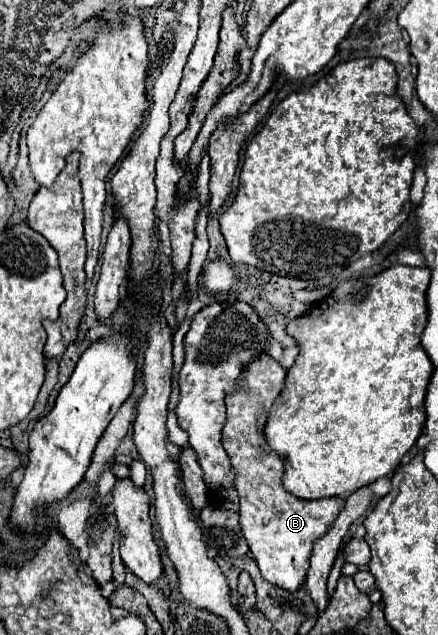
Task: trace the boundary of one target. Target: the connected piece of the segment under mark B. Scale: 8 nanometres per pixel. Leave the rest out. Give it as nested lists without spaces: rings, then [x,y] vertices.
[[[267,353],[259,355],[249,363],[239,379],[237,389],[225,395],[227,421],[223,425],[223,447],[235,469],[235,489],[239,493],[239,523],[243,537],[247,539],[249,551],[261,571],[261,575],[287,591],[297,591],[307,575],[311,545],[319,539],[335,521],[343,507],[343,499],[327,497],[319,501],[295,499],[281,485],[283,477],[283,459],[271,451],[263,437],[263,427],[267,413],[281,393],[285,381],[285,369],[271,359]]]

